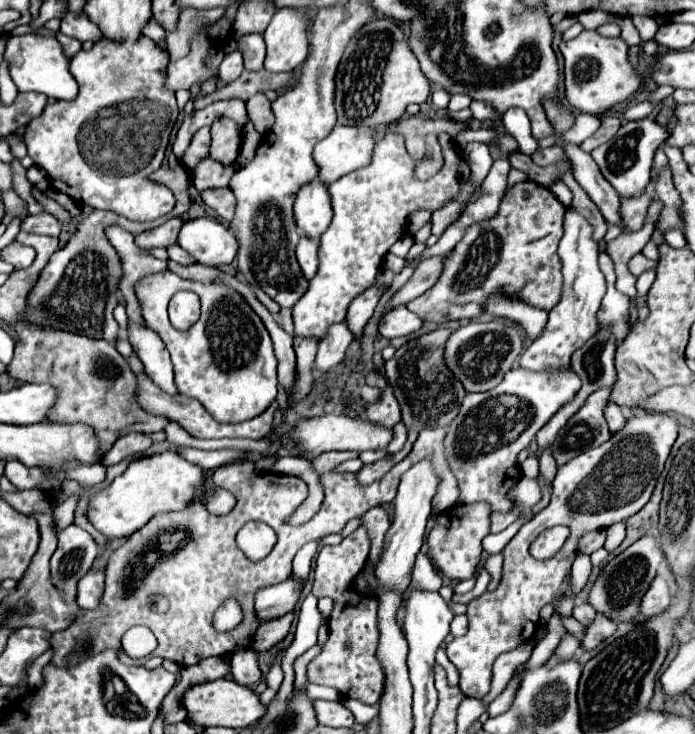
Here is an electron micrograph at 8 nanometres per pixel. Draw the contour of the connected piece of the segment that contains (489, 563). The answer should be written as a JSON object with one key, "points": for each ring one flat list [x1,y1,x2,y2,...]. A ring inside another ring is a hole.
{"points":[[500,552,494,554,494,556,490,556,486,560,486,570,492,574,492,582,490,582,488,590,494,590,496,584,498,584,498,580,500,580,500,572,502,572,502,554]]}

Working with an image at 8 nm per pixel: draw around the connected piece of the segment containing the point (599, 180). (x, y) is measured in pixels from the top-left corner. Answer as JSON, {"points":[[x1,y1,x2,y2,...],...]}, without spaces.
{"points":[[564,144,564,148,566,148,566,156,568,156,568,160,574,168,576,182,590,196,590,200,598,206,602,216,608,222,620,226,620,216,618,216,620,198,614,192,614,188,610,186,610,182,604,180,604,176,600,174,596,162,592,160,592,156,582,152,576,144]]}

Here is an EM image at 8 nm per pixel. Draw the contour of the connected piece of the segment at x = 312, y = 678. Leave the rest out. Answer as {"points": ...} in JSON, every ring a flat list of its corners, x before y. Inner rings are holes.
{"points":[[358,528,356,532,346,536,338,546,324,546,320,550,311,593,318,598,325,596,334,598,334,610,328,618,330,638,324,644,322,652,308,664,306,674,308,682,336,688,342,698,354,698,364,704,376,704,384,686,384,674,376,660,378,600,374,596,360,594,352,588,352,580,362,572,368,552,370,540,364,528]]}

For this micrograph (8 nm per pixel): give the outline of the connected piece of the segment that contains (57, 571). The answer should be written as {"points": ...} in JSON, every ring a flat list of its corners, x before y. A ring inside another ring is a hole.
{"points":[[70,524,58,532,58,548,50,560,50,580,66,602,74,602,76,584,90,570,96,554,94,538,80,526]]}

